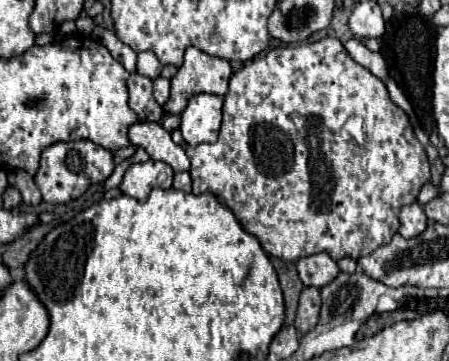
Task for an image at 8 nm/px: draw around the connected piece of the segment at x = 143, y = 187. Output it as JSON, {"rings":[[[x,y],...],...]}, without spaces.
{"rings":[[[146,161],[134,163],[120,183],[120,191],[144,203],[154,187],[168,189],[172,187],[174,172],[170,166],[162,161]]]}

